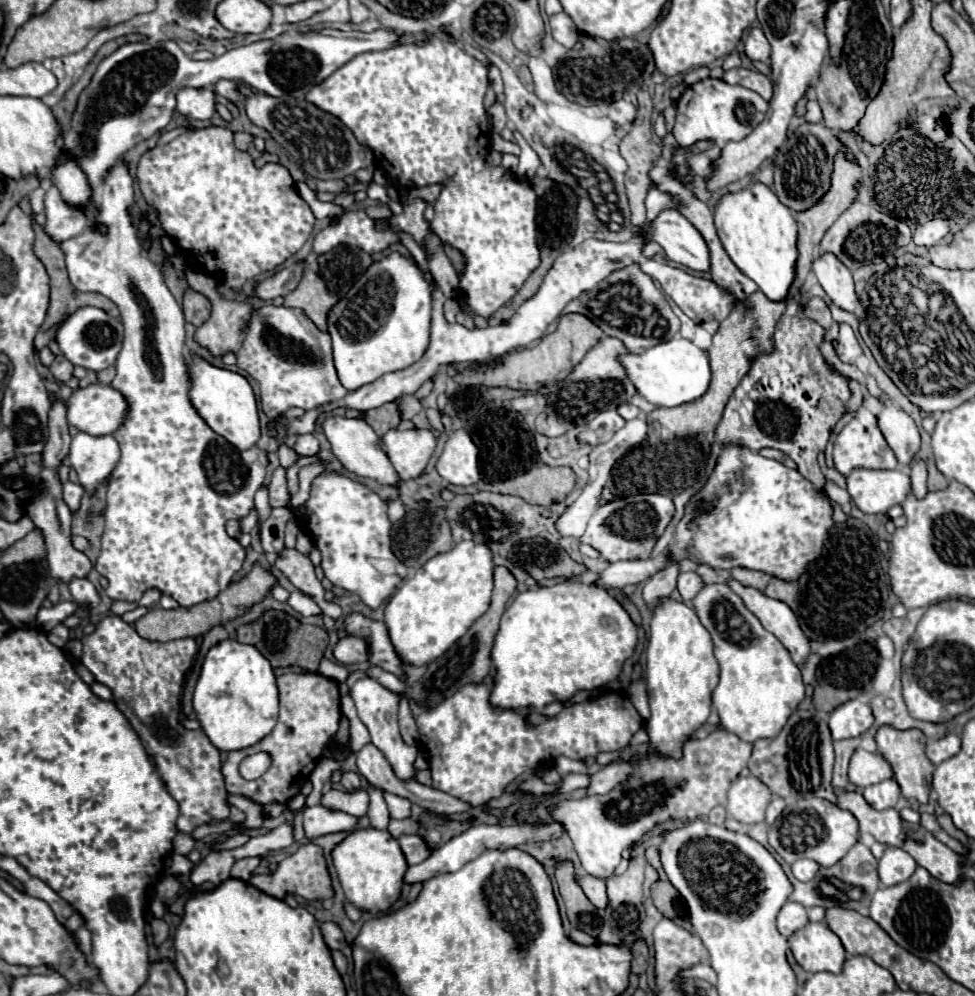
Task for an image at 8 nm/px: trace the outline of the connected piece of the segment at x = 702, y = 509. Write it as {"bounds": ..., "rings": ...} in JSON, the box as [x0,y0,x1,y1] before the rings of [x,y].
{"bounds":[667,445,833,581],"rings":[[[729,445],[723,447],[707,485],[687,503],[685,517],[675,529],[675,541],[667,549],[675,549],[675,557],[679,557],[679,561],[685,559],[687,551],[693,561],[707,563],[715,569],[747,567],[765,571],[773,577],[783,577],[785,581],[795,581],[803,569],[819,557],[819,549],[823,547],[823,541],[827,541],[827,533],[833,525],[831,513],[833,509],[829,499],[823,497],[821,491],[813,489],[797,469],[789,469],[775,459],[761,457],[747,447]]]}

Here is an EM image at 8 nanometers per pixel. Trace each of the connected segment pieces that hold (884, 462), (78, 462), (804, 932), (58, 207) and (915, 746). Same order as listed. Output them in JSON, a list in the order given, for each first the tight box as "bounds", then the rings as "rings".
[{"bounds":[833,407,899,477],"rings":[[[859,407],[855,411],[855,417],[839,431],[839,435],[835,439],[835,449],[833,449],[833,461],[835,461],[835,469],[845,477],[851,473],[851,469],[857,469],[857,467],[895,469],[899,465],[895,453],[887,445],[881,429],[877,425],[877,417],[867,407]]]},{"bounds":[69,431,119,493],"rings":[[[79,431],[71,439],[69,463],[77,471],[79,483],[85,487],[85,491],[95,493],[95,489],[109,479],[117,461],[119,445],[113,435],[93,437]]]},{"bounds":[789,923,845,973],"rings":[[[807,923],[789,939],[795,961],[807,973],[839,973],[845,963],[845,949],[839,937],[827,929],[825,923]]]},{"bounds":[45,183,91,243],"rings":[[[53,183],[47,185],[45,213],[47,213],[45,231],[57,243],[59,241],[65,241],[67,237],[79,235],[89,225],[89,219],[91,219],[91,211],[81,209],[81,207],[73,207],[73,205],[67,205],[61,199],[59,189]]]},{"bounds":[877,727,935,803],"rings":[[[881,727],[877,731],[877,747],[879,753],[885,757],[885,761],[893,767],[895,779],[901,785],[903,797],[917,801],[917,803],[927,803],[929,801],[929,791],[931,791],[931,779],[935,765],[927,759],[925,755],[925,735],[919,729],[907,729],[907,731],[897,731],[893,727]]]}]

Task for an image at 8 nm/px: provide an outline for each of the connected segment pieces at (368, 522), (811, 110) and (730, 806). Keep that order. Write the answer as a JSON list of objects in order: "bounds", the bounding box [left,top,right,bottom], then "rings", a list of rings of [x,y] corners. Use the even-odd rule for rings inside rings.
[{"bounds":[305,473,407,609],"rings":[[[339,473],[319,475],[313,479],[311,497],[305,503],[305,515],[305,525],[323,555],[321,567],[325,577],[333,585],[357,593],[367,607],[377,609],[383,605],[407,577],[407,567],[391,551],[391,521],[387,519],[387,503],[371,489]],[[357,563],[369,563],[369,567],[359,571]]]},{"bounds":[805,95,823,123],"rings":[[[811,95],[811,101],[807,103],[805,121],[807,121],[807,123],[819,123],[819,121],[823,121],[823,115],[821,115],[821,107],[819,107],[819,103],[817,103],[815,95]]]},{"bounds":[727,777,771,823],"rings":[[[739,777],[727,793],[727,813],[739,823],[761,823],[771,801],[771,791],[757,777]]]}]

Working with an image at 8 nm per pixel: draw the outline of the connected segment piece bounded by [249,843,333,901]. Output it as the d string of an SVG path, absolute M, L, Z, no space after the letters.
M305 843L305 845L299 845L299 849L285 857L277 871L271 873L271 875L253 875L249 879L249 883L253 887L257 887L259 891L271 895L271 897L277 897L277 899L285 899L287 893L295 893L295 895L301 895L303 899L329 899L333 897L333 885L331 885L331 875L327 871L327 861L325 861L325 855L323 855L323 849L315 843Z

